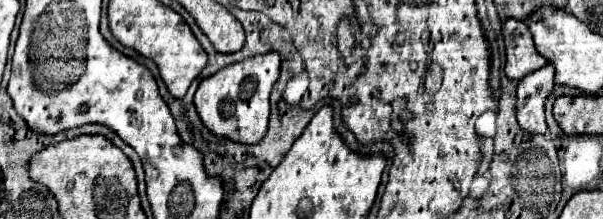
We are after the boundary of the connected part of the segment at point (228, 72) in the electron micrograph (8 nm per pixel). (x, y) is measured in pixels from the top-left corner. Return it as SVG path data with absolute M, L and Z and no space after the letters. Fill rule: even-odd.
M277 52L251 56L243 62L231 64L201 80L193 104L207 130L219 138L229 138L243 144L257 144L269 122L269 94L279 78L281 58Z

